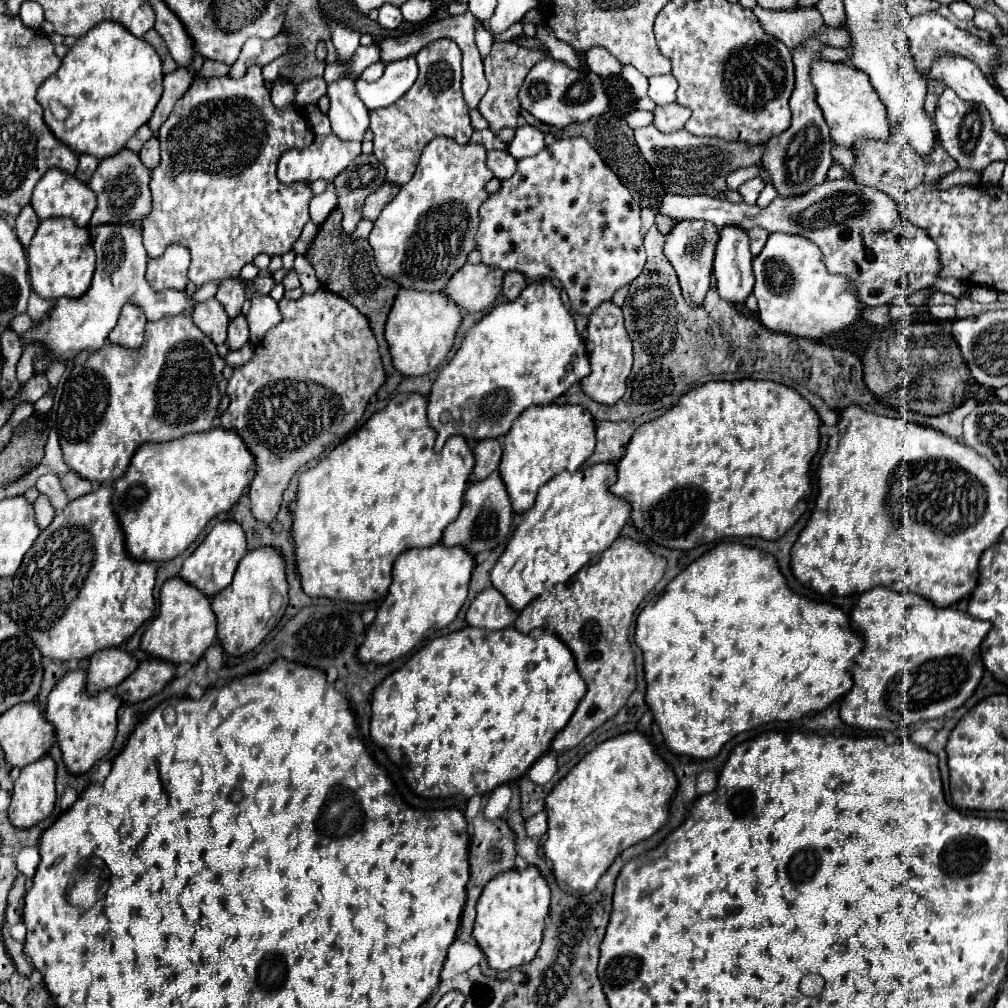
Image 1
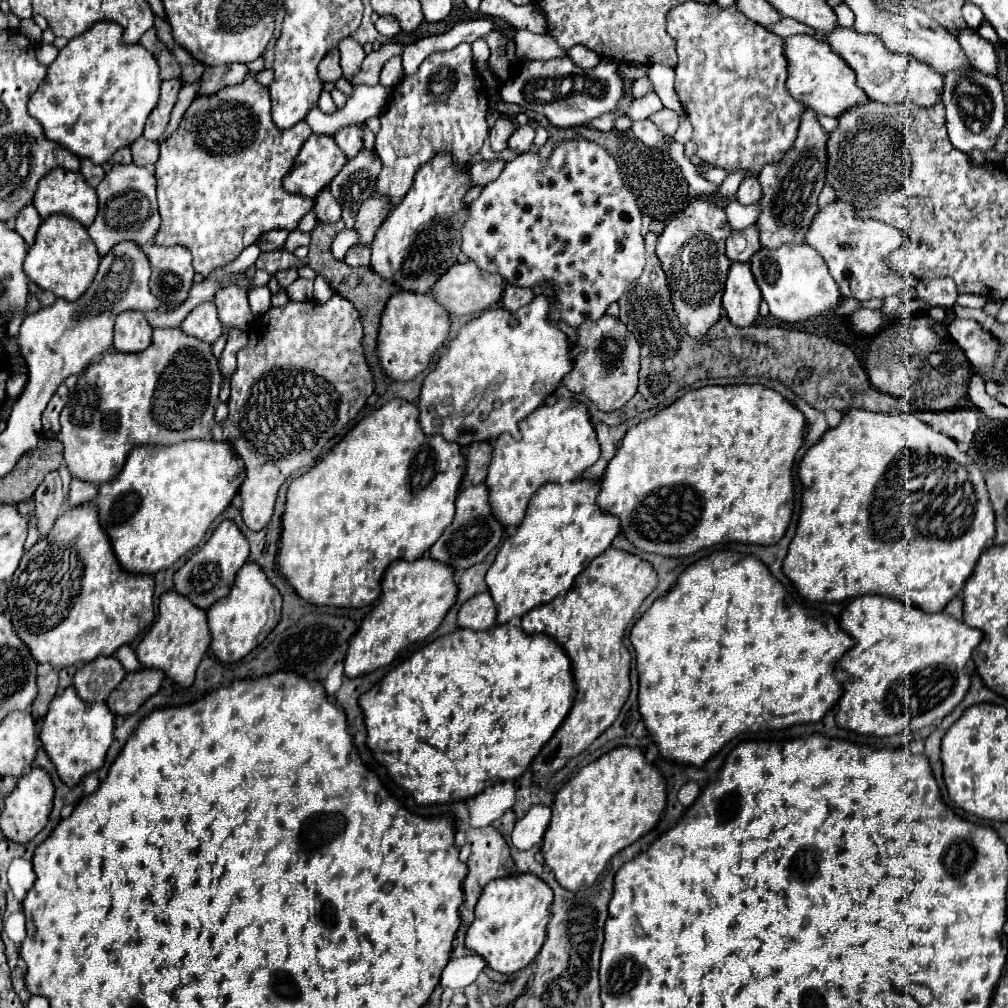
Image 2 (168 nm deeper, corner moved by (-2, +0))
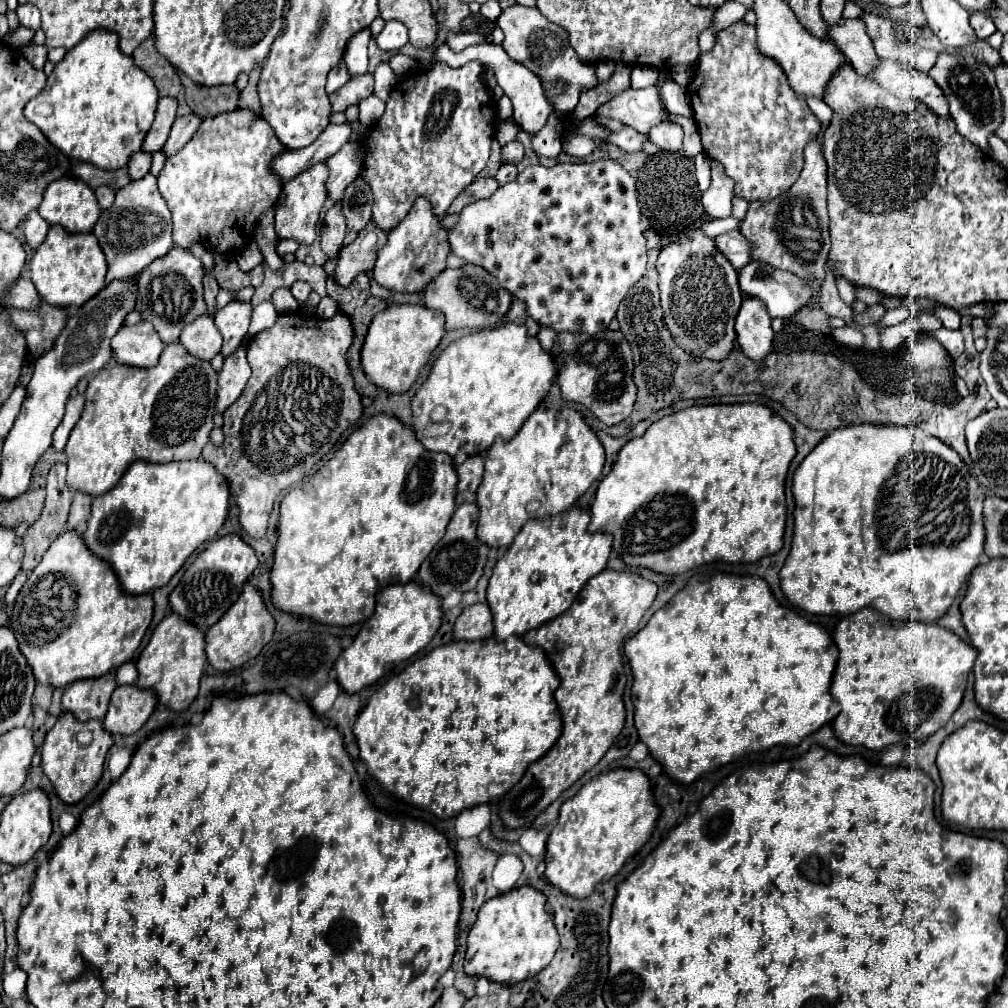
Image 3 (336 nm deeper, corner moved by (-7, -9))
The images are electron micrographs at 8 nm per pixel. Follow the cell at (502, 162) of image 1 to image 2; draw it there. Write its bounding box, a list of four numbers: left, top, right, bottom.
[469,160,505,184]

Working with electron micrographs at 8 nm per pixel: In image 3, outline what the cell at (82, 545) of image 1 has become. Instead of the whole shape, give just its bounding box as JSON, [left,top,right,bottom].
[10,531,154,687]

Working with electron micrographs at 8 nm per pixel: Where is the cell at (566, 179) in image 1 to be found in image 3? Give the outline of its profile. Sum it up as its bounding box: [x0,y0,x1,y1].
[450,159,646,335]

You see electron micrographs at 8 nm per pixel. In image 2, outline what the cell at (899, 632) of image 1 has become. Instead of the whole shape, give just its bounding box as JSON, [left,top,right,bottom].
[835,594,983,736]

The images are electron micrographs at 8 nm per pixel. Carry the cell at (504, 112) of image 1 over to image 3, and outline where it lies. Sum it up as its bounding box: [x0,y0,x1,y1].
[494,165,518,185]

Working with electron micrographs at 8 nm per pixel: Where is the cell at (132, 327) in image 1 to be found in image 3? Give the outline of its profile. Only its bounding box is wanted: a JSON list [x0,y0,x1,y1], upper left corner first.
[112,323,164,367]

